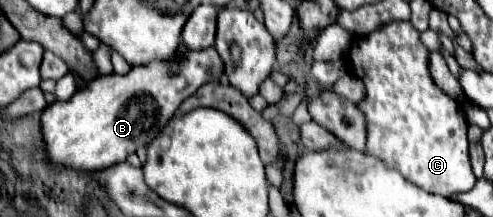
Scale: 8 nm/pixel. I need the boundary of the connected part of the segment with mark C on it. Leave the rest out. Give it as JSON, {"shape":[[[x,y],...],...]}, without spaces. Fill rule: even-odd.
{"shape":[[[392,20],[368,36],[356,38],[348,50],[348,70],[366,86],[358,108],[366,118],[370,156],[398,170],[418,188],[454,196],[476,184],[468,152],[468,122],[462,106],[434,86],[430,78],[430,50],[420,42],[412,22]]]}

